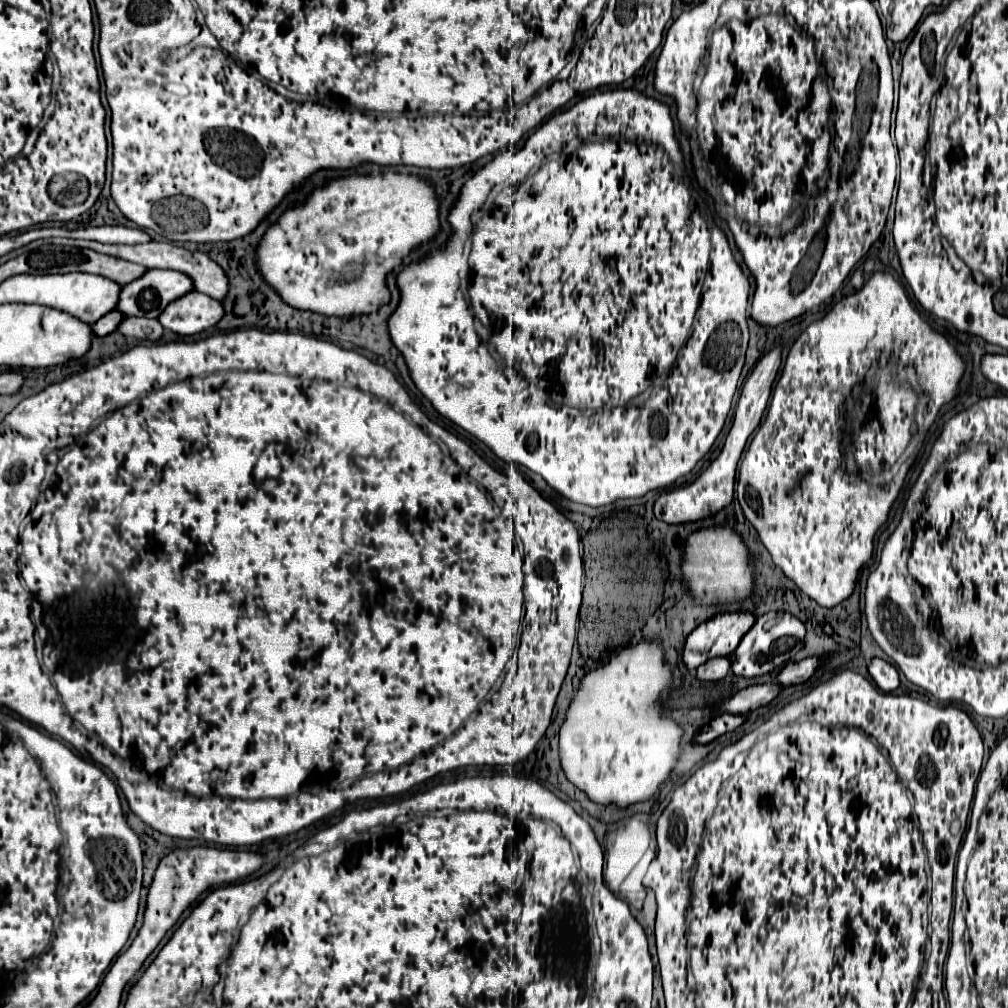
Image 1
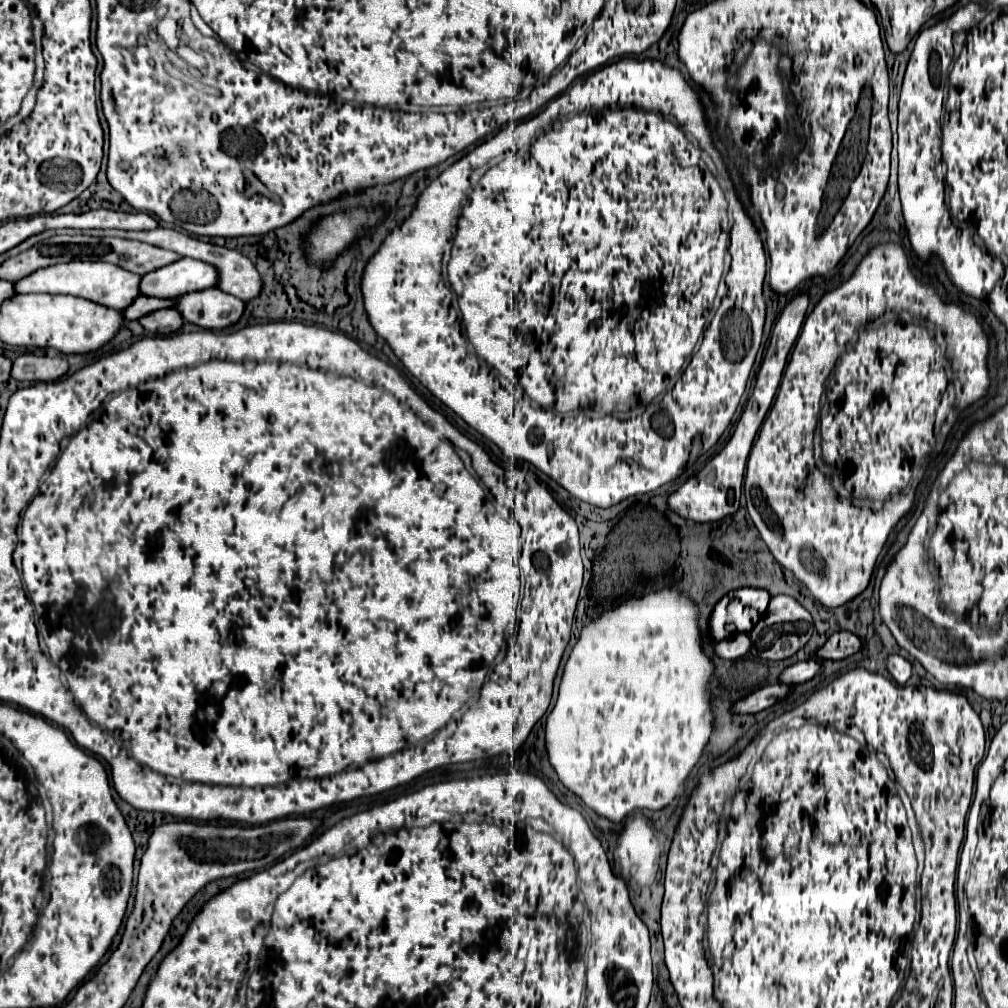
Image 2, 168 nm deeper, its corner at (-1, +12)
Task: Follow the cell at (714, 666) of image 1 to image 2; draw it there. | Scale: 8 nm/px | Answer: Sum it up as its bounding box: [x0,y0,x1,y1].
[716,632,752,660]

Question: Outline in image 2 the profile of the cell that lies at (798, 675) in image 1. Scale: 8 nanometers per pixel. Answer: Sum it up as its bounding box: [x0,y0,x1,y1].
[818,632,862,660]

